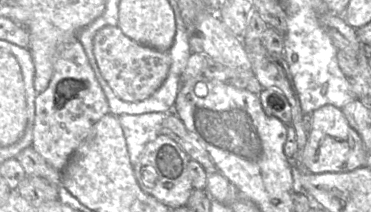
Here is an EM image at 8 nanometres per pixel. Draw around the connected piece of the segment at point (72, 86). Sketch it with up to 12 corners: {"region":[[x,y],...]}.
{"region":[[78,39],[36,96],[31,146],[62,172],[108,112]]}

